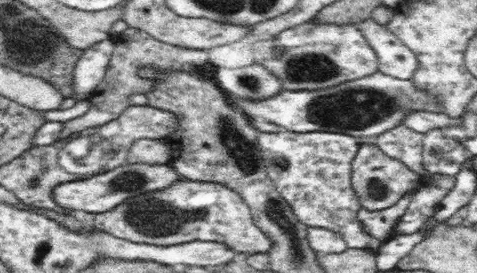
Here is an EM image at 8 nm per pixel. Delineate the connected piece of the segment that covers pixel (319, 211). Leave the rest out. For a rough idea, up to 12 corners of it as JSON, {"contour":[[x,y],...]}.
{"contour":[[260,133],[284,201],[350,249],[382,243],[358,223],[352,161],[362,137]]}

